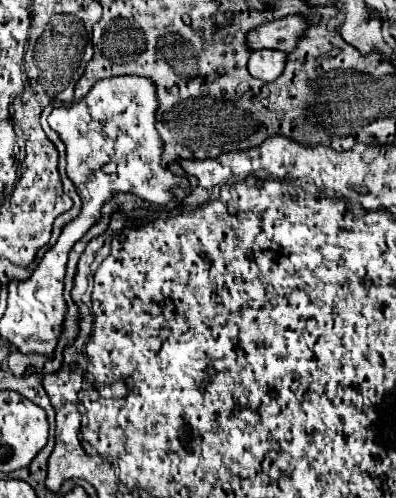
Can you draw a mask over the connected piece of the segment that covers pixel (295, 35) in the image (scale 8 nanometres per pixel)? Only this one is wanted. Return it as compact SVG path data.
M285 16L281 20L261 24L259 28L247 32L247 48L249 50L269 48L287 54L291 52L291 48L295 48L295 40L299 40L305 28L307 24L301 16Z

